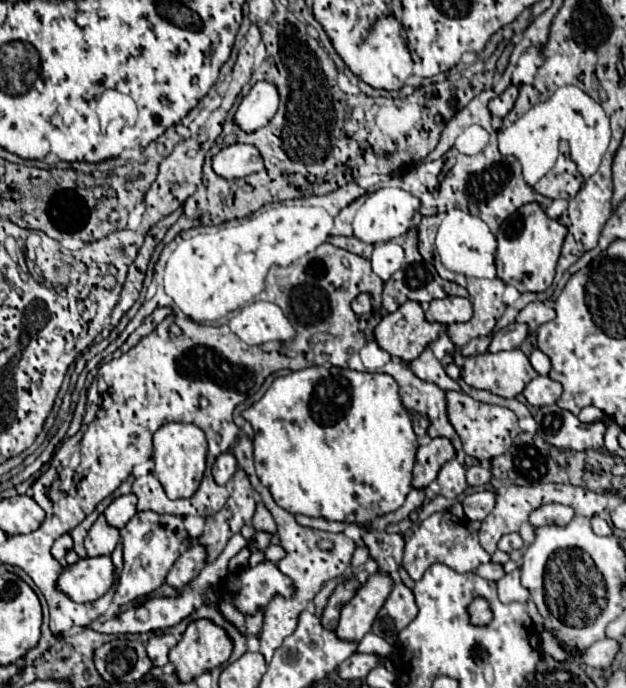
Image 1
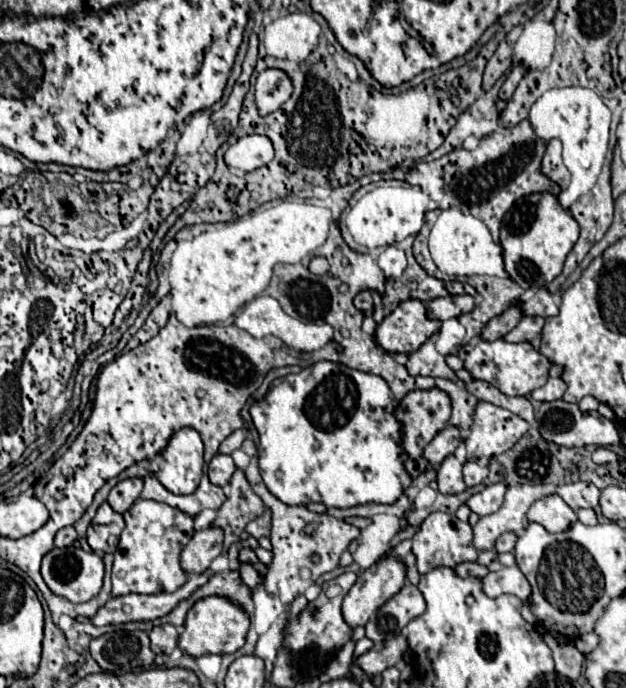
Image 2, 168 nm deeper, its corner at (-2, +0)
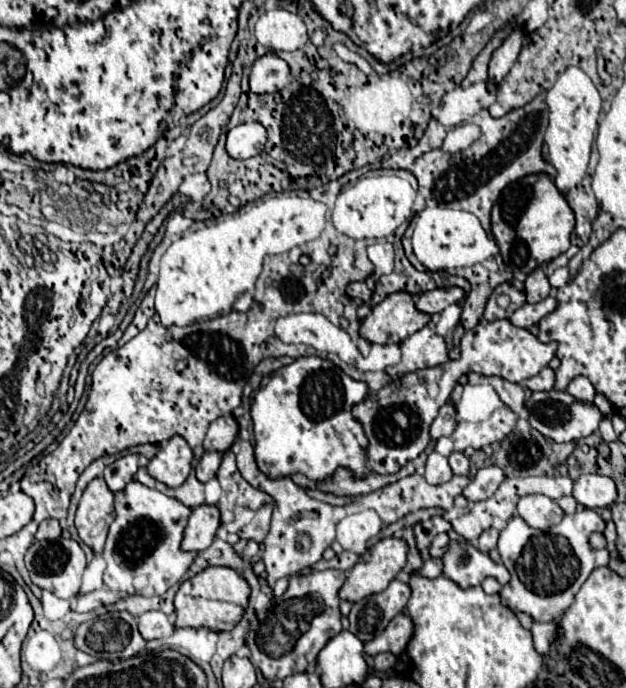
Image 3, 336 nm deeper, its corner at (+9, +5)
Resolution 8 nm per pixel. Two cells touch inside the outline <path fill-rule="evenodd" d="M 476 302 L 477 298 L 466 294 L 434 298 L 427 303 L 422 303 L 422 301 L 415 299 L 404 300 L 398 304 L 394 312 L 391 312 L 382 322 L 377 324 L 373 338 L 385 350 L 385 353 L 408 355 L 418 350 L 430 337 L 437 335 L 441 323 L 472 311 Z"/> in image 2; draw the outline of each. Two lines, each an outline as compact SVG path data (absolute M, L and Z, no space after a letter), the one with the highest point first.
M469 295L460 296L443 296L434 298L425 303L428 318L441 320L441 323L450 318L458 318L473 310L476 305L477 298Z
M409 299L377 324L373 338L385 353L410 354L437 335L441 320L428 318L425 303Z

